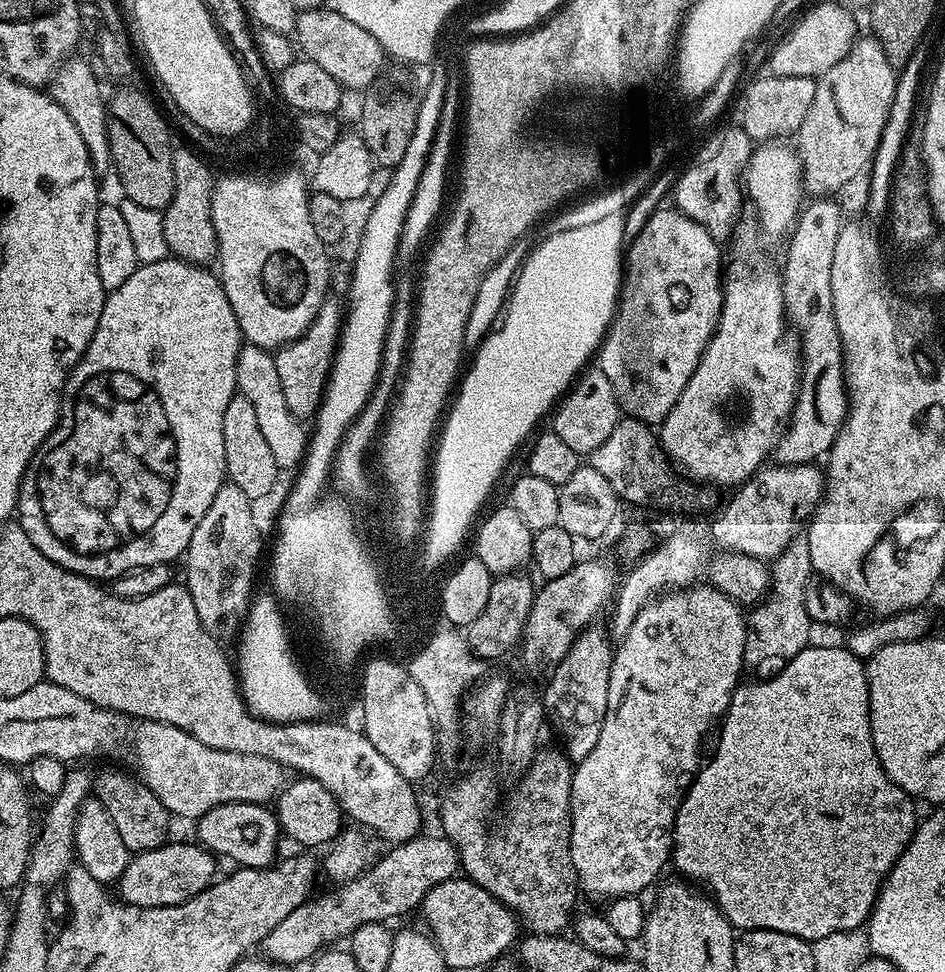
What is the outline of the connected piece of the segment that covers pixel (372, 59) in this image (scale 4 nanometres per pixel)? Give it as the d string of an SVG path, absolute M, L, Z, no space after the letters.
M325 6L310 12L301 12L296 18L294 40L303 59L314 62L340 83L341 89L368 88L380 76L386 53L374 34L366 34L362 26L350 22L341 12Z

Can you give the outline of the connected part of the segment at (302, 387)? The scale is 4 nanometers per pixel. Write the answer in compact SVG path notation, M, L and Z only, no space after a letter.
M325 300L310 327L297 340L284 345L275 353L278 379L282 381L286 407L290 409L290 414L294 414L294 418L301 422L311 421L320 408L320 399L324 397L324 387L328 385L332 360L336 357L336 347L340 345L342 308L341 305L339 308L334 300Z

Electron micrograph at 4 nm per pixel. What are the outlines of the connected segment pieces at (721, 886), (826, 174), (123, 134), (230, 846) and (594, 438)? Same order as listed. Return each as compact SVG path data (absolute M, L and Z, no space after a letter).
M809 646L801 650L796 657L788 660L781 668L784 669L777 676L772 674L767 678L756 678L751 681L753 684L747 684L747 682L741 683L734 695L732 695L732 705L728 707L727 713L718 728L718 733L720 732L720 745L717 746L716 753L712 756L712 761L709 764L707 761L692 779L692 785L684 793L684 801L680 803L680 809L676 815L676 823L674 825L674 847L670 860L673 865L676 863L676 868L683 873L681 874L683 877L689 878L694 882L698 880L700 883L705 884L706 887L712 888L710 890L711 895L721 911L724 912L725 918L732 924L733 929L747 930L749 928L761 928L762 930L778 930L782 934L794 934L798 938L811 942L816 939L826 938L828 934L834 934L835 931L854 931L867 921L868 916L872 913L872 907L876 905L880 888L888 877L888 871L898 862L898 858L904 853L906 846L912 841L912 836L916 832L918 815L916 816L915 806L917 807L917 805L914 803L913 797L902 791L886 774L886 770L882 770L882 762L878 762L878 754L874 750L874 738L870 734L868 669L865 661L857 658L847 646L840 646L840 648L815 648L815 646Z
M872 34L861 35L840 62L816 80L814 102L794 136L800 158L802 188L812 198L828 198L871 165L882 126L894 102L897 69L887 61L886 50Z
M124 88L111 93L108 106L108 137L112 168L124 187L123 195L150 210L163 210L174 198L174 143L168 124L140 92Z
M230 802L214 806L195 821L195 839L217 857L233 860L241 868L267 868L277 859L276 843L282 837L282 829L276 813L263 804L239 804Z
M588 366L555 405L550 416L550 431L558 434L558 438L562 438L566 446L570 446L570 450L584 458L596 452L598 446L602 446L602 442L610 438L610 433L614 431L614 426L618 426L621 418L622 409L614 394L614 386L610 386L610 378L606 378L599 366Z

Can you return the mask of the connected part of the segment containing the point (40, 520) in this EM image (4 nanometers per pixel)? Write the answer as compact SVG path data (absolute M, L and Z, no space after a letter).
M175 258L141 264L134 274L130 274L130 278L126 278L126 282L122 282L122 286L118 286L118 290L105 295L102 318L98 318L94 338L90 338L90 346L83 358L68 373L56 429L44 439L24 471L15 511L18 522L22 530L26 530L30 542L34 542L34 546L38 546L50 562L74 574L97 582L111 582L140 566L179 561L188 551L188 543L198 522L202 522L202 514L210 510L214 494L218 494L220 485L225 483L226 446L222 446L222 417L226 415L226 406L230 406L230 398L237 395L236 365L240 362L242 337L238 318L234 318L234 310L220 285L219 275L208 271L212 270Z

